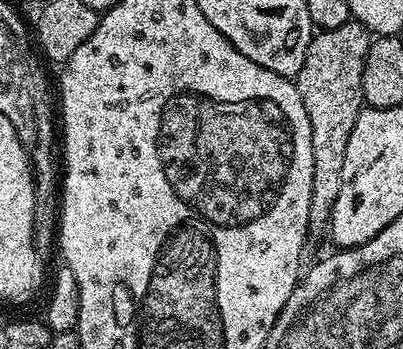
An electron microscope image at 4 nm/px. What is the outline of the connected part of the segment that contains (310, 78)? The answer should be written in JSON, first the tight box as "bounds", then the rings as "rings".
{"bounds":[293,18,373,237],"rings":[[[352,18],[336,28],[324,28],[311,37],[301,70],[293,77],[295,89],[305,102],[313,134],[313,198],[309,202],[309,232],[312,237],[328,231],[333,202],[341,190],[341,170],[345,166],[345,146],[357,122],[363,103],[361,74],[373,36],[367,27]]]}

